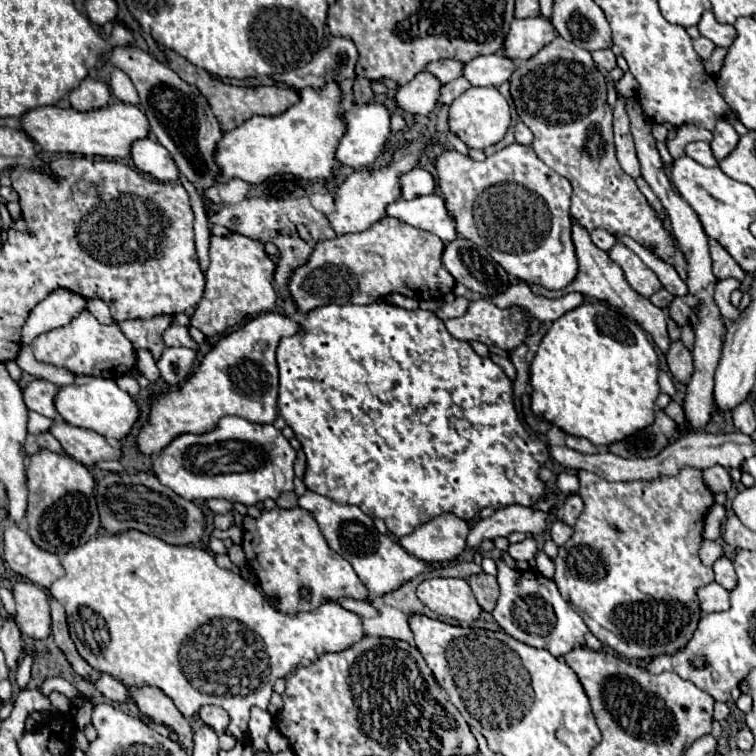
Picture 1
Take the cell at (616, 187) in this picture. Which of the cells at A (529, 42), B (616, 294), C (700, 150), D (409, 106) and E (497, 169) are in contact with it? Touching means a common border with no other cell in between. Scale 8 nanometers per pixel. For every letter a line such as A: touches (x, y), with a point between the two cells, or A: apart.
A: touches (537, 53)
B: touches (582, 227)
C: apart
D: apart
E: touches (560, 175)

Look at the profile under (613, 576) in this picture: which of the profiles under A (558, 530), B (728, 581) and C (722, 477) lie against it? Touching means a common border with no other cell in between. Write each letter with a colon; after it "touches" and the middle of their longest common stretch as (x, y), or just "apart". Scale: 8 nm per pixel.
A: touches (568, 538)
B: touches (713, 573)
C: touches (706, 484)

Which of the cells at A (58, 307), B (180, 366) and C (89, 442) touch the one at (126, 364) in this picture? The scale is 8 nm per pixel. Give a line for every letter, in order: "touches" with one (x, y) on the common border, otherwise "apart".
A: touches (57, 327)
B: apart
C: apart

